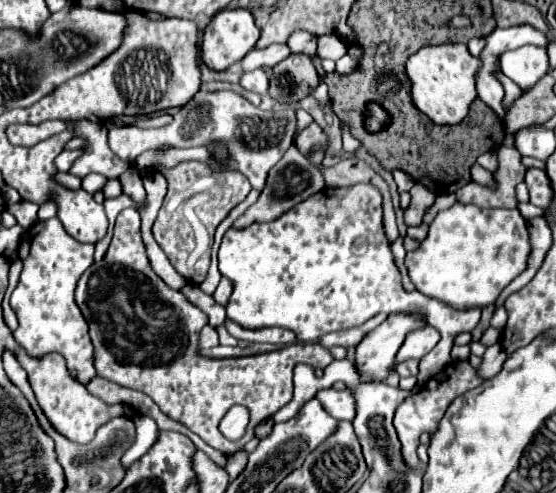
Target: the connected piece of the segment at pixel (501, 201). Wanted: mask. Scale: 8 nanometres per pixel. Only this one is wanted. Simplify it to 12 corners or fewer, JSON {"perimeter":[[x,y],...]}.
{"perimeter":[[499,148],[495,188],[469,182],[463,204],[517,208],[515,186],[527,168],[519,150]]}

